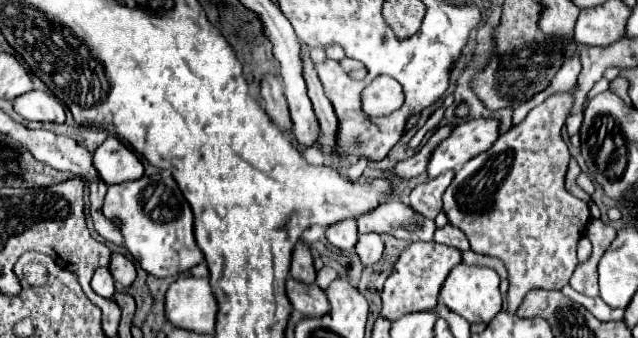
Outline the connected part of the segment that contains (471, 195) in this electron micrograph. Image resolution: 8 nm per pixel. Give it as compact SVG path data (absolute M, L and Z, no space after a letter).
M571 92L547 98L543 104L533 108L521 124L511 128L507 134L501 134L501 138L487 152L475 156L463 168L459 168L449 190L443 194L445 214L453 226L465 232L471 250L477 254L495 256L505 264L509 272L509 314L515 314L523 296L531 288L561 290L577 266L577 240L583 236L583 230L589 222L589 208L583 200L565 190L565 172L571 154L561 138L561 126L565 124L571 104Z

